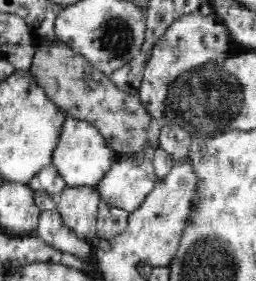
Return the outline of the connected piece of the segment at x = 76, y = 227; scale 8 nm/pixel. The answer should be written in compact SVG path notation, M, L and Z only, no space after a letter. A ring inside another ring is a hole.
M66 187L57 197L57 212L64 226L91 242L98 233L98 212L103 208L96 187Z

